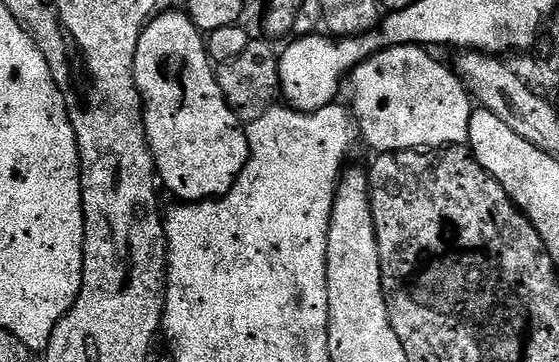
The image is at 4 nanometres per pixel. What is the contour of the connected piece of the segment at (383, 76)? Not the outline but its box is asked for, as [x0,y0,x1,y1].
[351,45,475,153]

